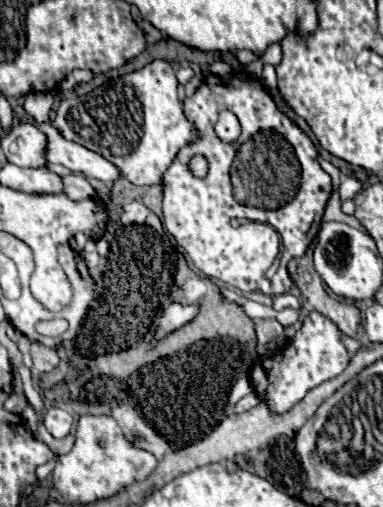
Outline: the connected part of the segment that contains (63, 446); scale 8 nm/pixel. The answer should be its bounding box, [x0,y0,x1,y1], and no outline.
[38,422,74,455]

